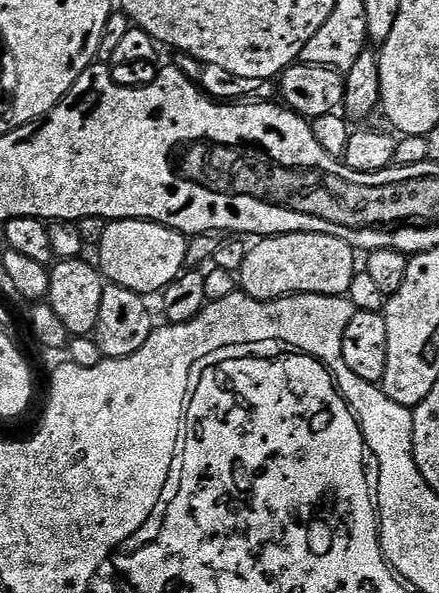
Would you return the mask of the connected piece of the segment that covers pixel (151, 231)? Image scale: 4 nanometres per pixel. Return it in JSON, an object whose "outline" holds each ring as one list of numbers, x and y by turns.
{"outline":[[122,218,108,223,103,232,101,245,96,247,96,261,99,269,106,279,114,286,122,286,134,290,142,296,156,295,170,286,172,282,186,269,185,257,187,256,188,241,186,235,169,226,161,226,157,222,145,222,141,218]]}

